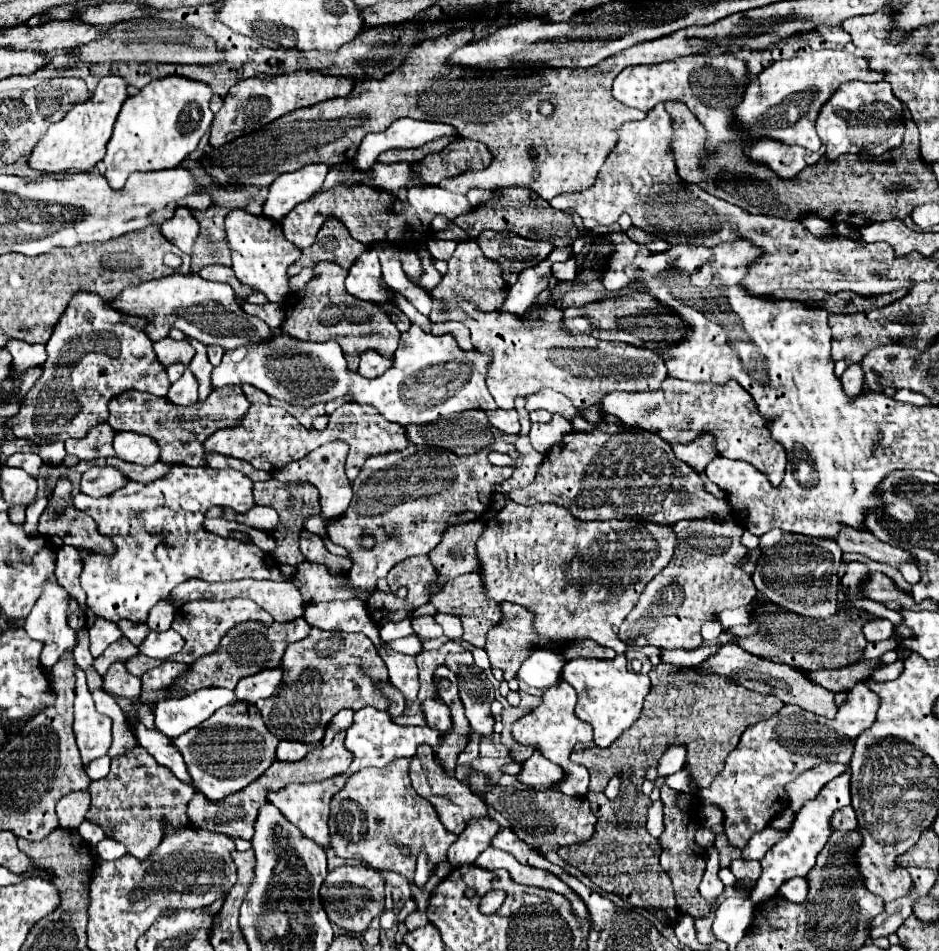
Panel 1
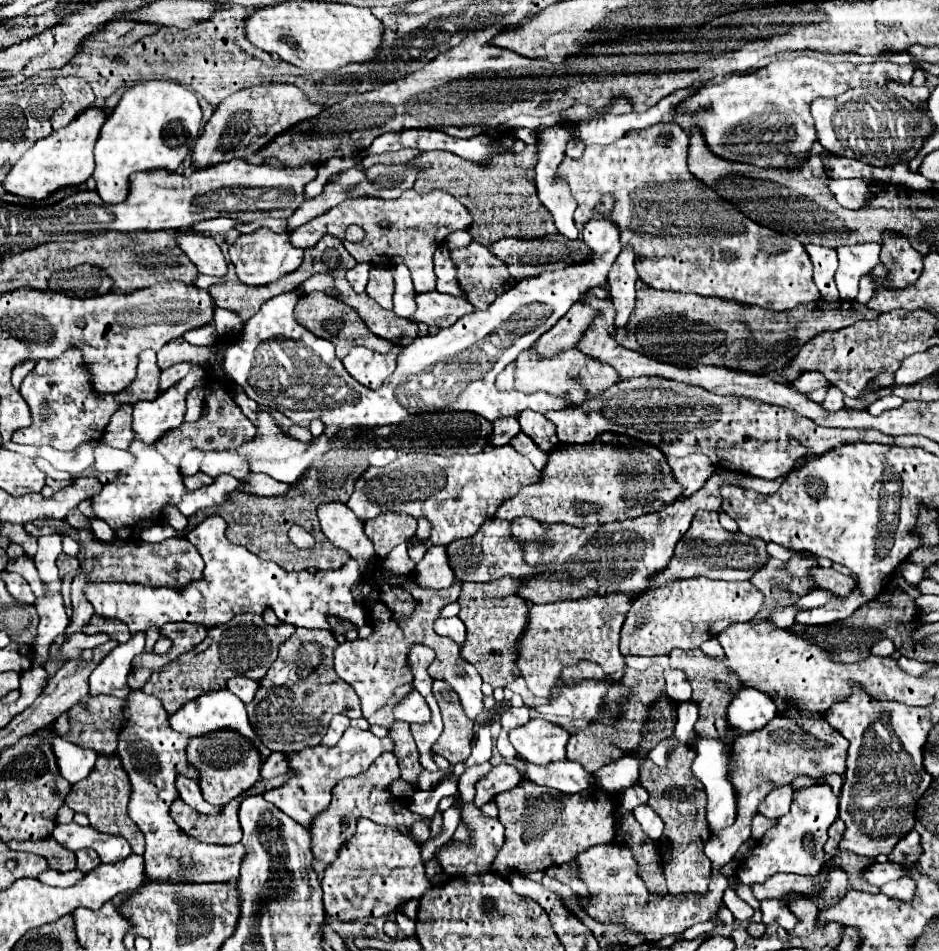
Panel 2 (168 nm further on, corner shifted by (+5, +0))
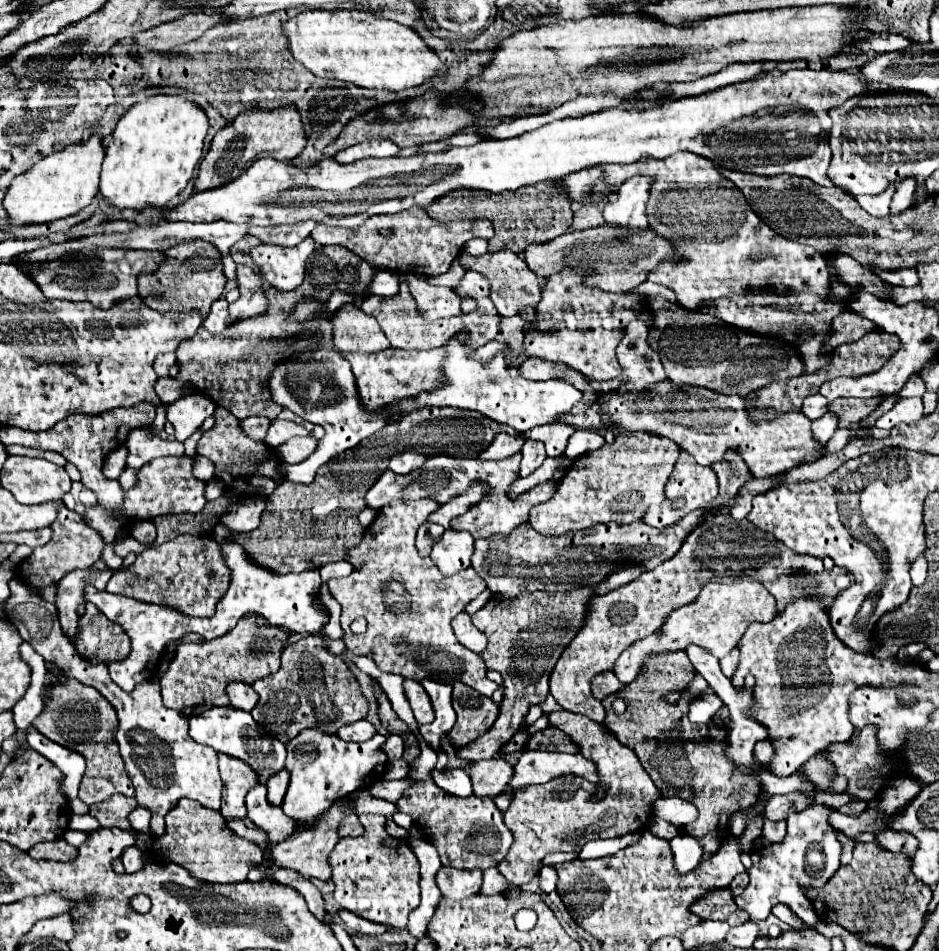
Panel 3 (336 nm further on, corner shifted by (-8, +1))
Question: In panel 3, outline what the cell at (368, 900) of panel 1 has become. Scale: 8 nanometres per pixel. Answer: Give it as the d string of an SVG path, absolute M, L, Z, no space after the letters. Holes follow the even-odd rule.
M359 816L365 826L365 838L339 840L329 854L333 868L333 898L337 904L365 920L403 930L407 916L419 906L419 862L405 840L391 838L385 832L385 816Z

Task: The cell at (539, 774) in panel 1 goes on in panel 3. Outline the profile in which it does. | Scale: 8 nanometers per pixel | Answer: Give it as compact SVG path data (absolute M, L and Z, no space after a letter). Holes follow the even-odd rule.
M491 758L473 762L469 766L469 776L473 782L475 796L495 798L507 788L509 778L513 776L513 768L503 758Z

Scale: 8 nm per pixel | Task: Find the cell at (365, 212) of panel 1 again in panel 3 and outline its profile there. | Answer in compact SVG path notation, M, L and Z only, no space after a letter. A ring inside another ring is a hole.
M409 208L405 212L389 214L389 216L371 216L363 226L357 228L333 228L319 224L311 238L321 246L343 246L355 252L359 258L367 260L371 266L379 264L389 268L395 274L401 272L419 272L423 276L437 276L451 268L453 260L459 256L463 246L471 238L493 238L493 224L485 220L453 220L453 222L439 222L433 220L421 208ZM393 228L393 236L385 238L379 230Z

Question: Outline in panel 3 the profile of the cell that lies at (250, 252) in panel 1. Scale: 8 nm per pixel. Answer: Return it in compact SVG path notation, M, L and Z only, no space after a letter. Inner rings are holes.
M305 238L299 246L283 247L260 244L249 255L259 266L261 276L279 290L295 290L305 278L305 262L313 252L313 238Z

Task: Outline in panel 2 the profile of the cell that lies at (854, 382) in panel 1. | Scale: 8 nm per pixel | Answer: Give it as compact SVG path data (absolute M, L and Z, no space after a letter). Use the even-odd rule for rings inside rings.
M830 387L828 393L826 393L826 399L822 401L822 407L826 411L838 411L844 407L844 393L838 389L838 387Z

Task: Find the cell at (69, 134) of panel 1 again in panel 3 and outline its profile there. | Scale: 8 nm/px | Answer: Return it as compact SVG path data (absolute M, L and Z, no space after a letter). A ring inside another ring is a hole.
M91 136L83 144L71 144L61 152L53 152L39 160L31 170L17 176L3 200L5 214L13 226L45 224L59 218L75 216L85 206L89 206L99 188L99 172L105 158L99 136Z

